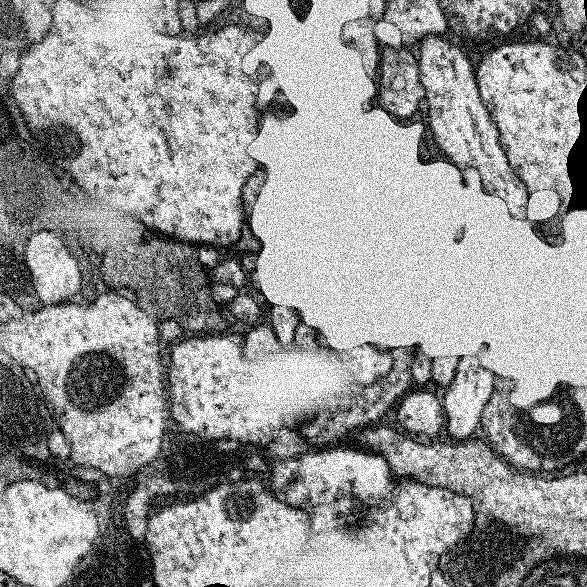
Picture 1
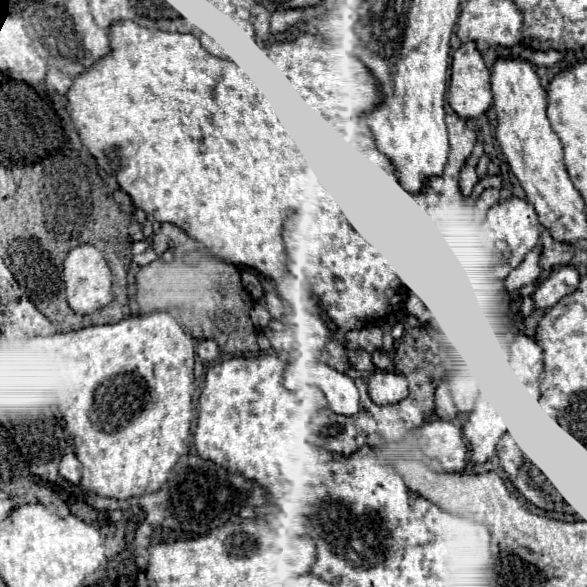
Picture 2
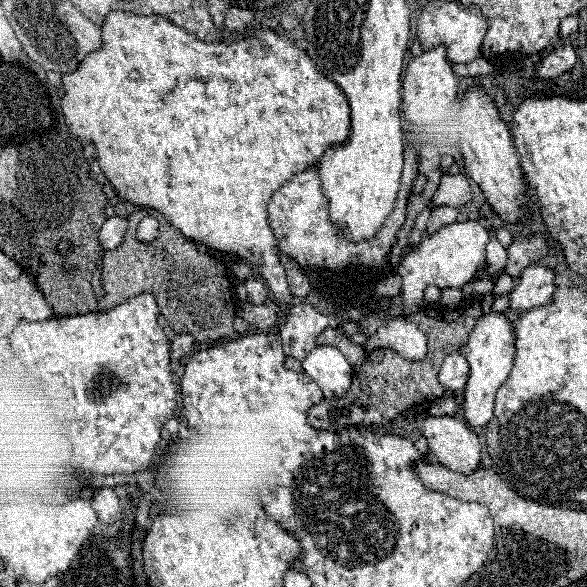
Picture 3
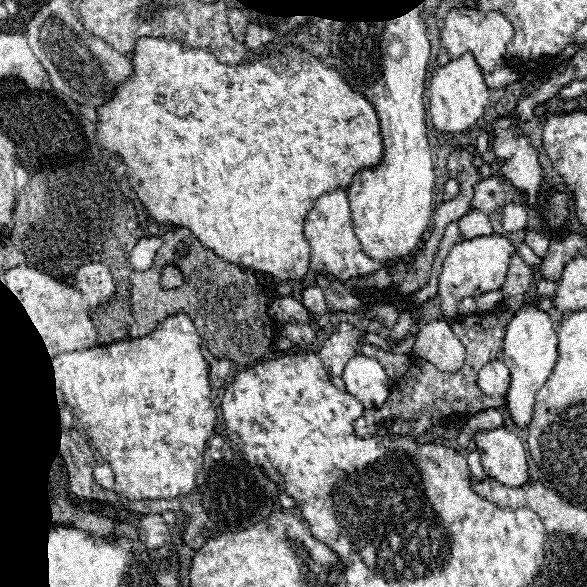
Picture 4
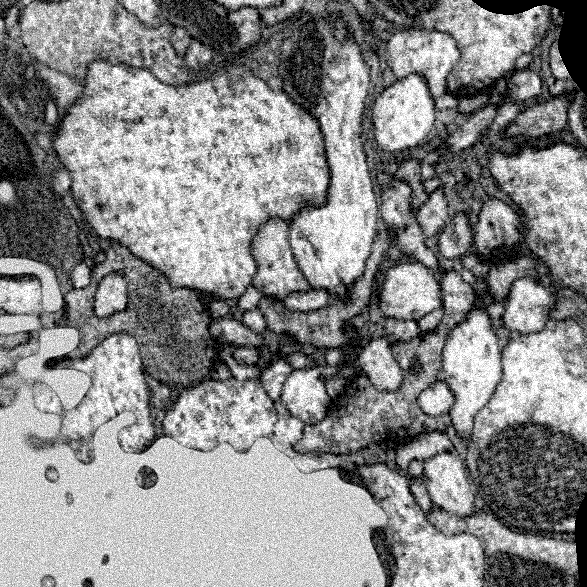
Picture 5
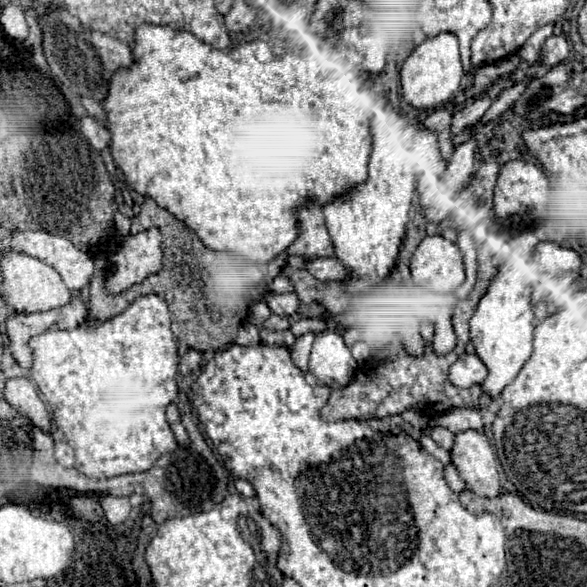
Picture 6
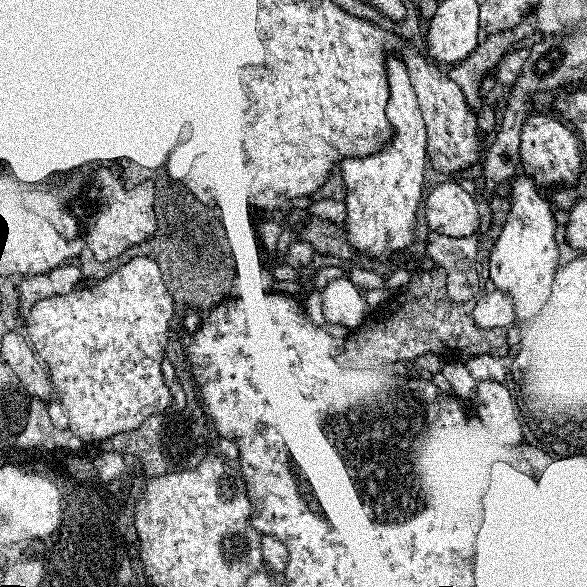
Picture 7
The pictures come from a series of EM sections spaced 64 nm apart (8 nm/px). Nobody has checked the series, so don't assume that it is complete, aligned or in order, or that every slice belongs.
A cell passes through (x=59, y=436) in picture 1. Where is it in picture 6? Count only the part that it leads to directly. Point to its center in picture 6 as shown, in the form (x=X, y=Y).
(x=64, y=453)

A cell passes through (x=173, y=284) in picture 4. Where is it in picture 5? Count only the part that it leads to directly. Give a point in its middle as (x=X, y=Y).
(x=112, y=295)

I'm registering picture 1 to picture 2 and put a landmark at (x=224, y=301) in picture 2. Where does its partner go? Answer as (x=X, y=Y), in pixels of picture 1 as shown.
(x=183, y=281)

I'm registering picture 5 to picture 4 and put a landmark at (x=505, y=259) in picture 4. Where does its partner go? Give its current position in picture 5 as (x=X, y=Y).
(x=446, y=282)

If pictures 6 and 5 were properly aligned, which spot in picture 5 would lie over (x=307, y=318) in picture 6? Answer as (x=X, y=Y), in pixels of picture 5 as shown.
(x=277, y=350)

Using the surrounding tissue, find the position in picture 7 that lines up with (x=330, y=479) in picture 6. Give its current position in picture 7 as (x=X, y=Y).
(x=347, y=428)

